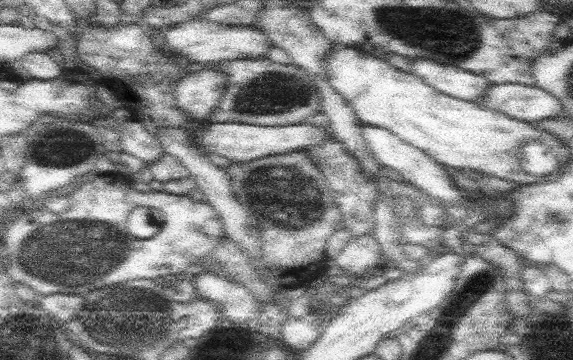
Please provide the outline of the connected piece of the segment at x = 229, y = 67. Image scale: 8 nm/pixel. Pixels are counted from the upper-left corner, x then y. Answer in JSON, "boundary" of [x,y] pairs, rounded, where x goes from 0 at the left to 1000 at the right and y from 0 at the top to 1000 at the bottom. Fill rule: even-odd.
{"boundary":[[[464,156],[452,164],[408,164],[368,181],[398,208],[394,256],[380,300],[356,336],[363,344],[417,342],[496,350],[531,339],[541,319],[562,314],[562,269],[546,217],[524,183],[490,178]]]}

